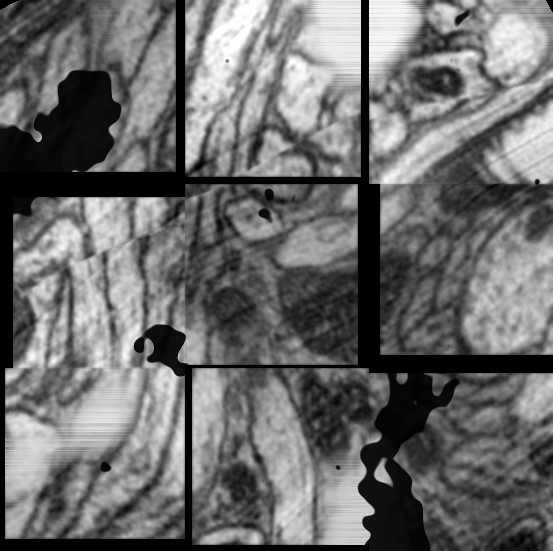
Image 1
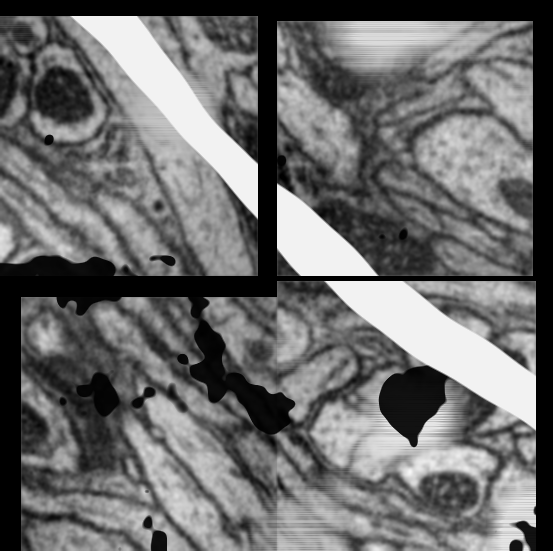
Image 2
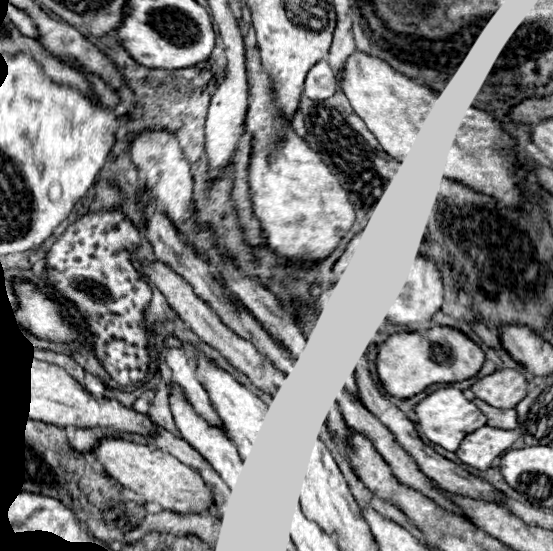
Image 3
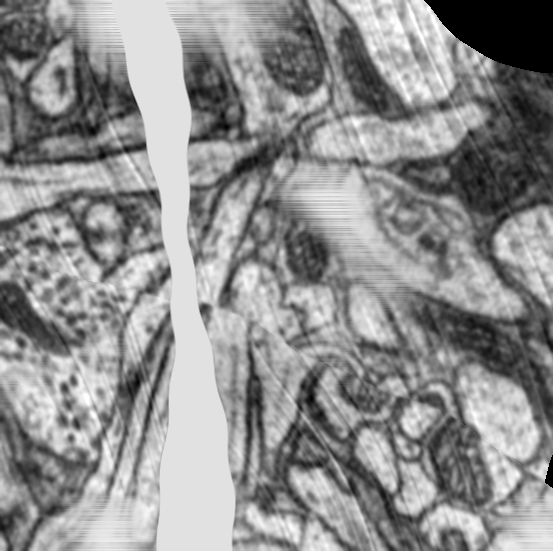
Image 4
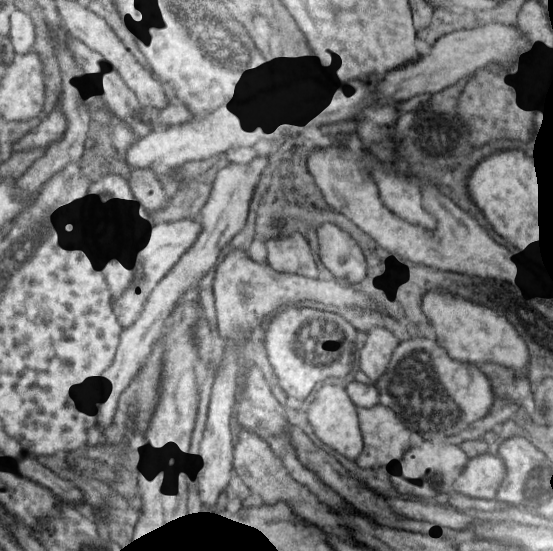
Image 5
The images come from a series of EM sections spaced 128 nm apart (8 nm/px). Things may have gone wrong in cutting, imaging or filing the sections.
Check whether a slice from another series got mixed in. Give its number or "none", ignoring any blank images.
none

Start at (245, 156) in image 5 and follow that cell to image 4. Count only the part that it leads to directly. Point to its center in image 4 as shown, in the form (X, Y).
(280, 168)

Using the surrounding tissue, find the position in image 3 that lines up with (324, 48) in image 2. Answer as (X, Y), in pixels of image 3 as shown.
(392, 16)

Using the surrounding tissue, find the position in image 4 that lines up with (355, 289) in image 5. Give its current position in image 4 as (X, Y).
(366, 332)

